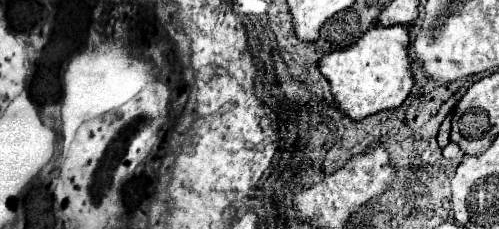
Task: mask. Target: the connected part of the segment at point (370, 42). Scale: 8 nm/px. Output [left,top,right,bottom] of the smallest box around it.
[320,25,414,119]

